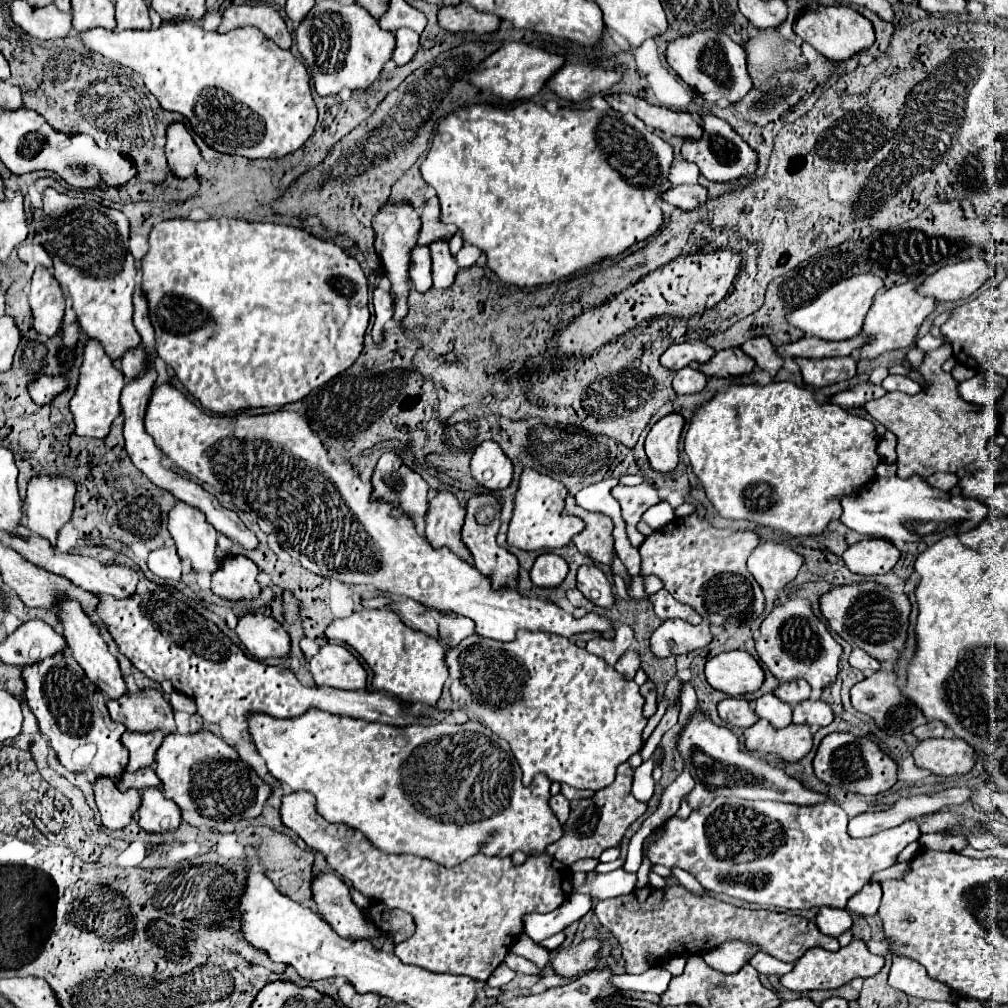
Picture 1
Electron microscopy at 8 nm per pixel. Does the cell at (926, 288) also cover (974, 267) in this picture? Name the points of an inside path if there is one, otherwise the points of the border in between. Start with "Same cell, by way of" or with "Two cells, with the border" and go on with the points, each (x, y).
Same cell, by way of (950, 270)

